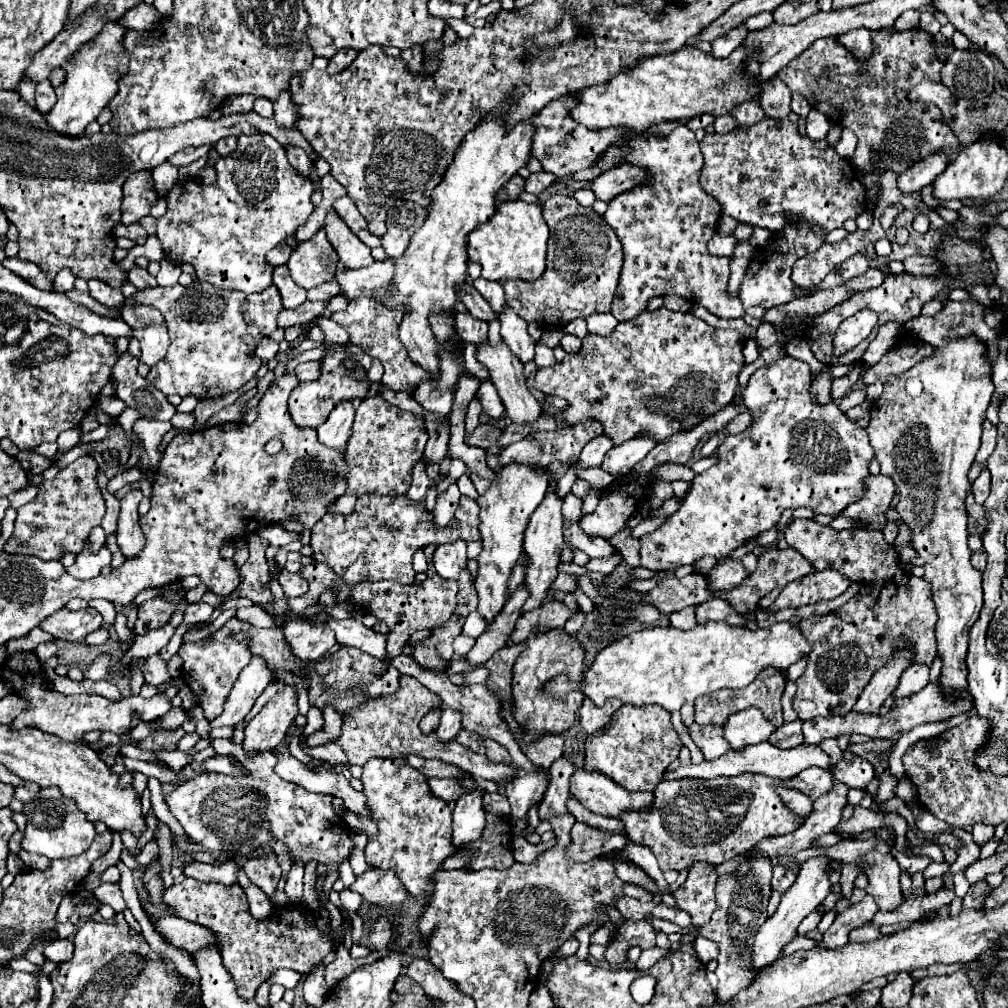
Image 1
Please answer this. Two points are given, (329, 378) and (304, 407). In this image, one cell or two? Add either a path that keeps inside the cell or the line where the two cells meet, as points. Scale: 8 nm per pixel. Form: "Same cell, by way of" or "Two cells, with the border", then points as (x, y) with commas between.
Same cell, by way of (304, 402)

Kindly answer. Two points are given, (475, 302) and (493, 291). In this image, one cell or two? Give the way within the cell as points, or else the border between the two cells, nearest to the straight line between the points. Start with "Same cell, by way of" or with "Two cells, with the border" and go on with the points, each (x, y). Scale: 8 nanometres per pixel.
Two cells, with the border (474, 285), (474, 288), (479, 290), (482, 296), (488, 299), (490, 306), (499, 315)

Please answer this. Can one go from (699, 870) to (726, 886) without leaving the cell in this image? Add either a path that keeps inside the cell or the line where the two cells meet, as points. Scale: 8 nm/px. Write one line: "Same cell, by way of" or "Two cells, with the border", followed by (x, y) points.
Two cells, with the border (701, 927), (710, 921), (712, 914), (716, 911), (717, 904), (715, 897), (715, 885), (718, 881), (719, 875)

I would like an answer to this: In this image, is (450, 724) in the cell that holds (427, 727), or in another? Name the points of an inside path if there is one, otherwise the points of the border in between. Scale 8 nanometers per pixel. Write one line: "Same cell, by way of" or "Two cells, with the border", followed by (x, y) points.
Two cells, with the border (436, 733), (436, 730), (440, 725), (441, 713), (443, 713), (444, 708)

